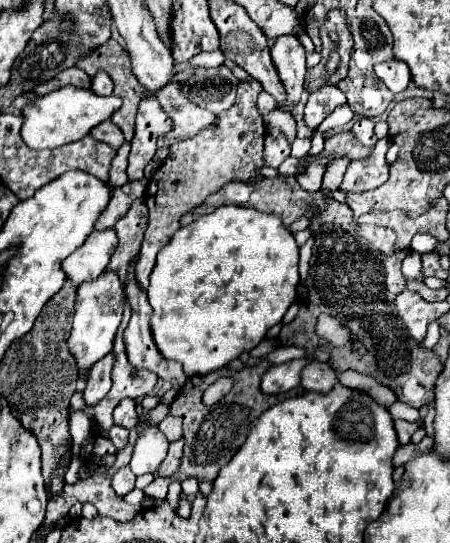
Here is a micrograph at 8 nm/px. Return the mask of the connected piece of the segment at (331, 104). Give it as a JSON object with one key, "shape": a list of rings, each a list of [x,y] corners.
{"shape":[[[324,85],[318,91],[314,91],[308,97],[308,103],[304,107],[304,123],[316,131],[318,125],[340,105],[344,105],[344,93],[340,93],[338,87],[332,85]]]}

